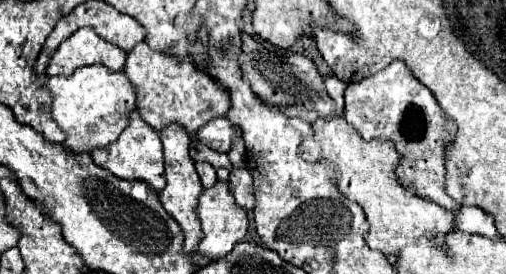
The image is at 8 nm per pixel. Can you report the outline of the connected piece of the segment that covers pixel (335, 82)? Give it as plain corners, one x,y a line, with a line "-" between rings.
327,76
325,78
325,88
329,92
329,96
335,100
335,112
343,114
343,90
345,90
345,82
341,82
335,76

